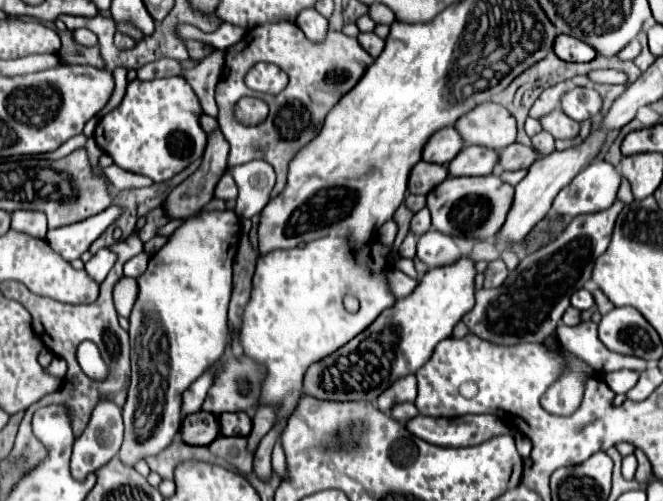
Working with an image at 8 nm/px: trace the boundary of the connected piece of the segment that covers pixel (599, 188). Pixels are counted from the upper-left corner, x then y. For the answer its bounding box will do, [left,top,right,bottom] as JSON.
[552,161,620,221]

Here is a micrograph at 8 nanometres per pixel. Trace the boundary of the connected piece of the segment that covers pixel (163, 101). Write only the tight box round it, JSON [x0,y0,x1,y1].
[94,77,208,183]

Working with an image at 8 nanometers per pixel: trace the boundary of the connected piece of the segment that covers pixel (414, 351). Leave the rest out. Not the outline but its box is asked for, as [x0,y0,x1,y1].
[304,255,476,401]

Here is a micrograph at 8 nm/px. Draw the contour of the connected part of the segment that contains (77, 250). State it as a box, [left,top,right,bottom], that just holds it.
[46,205,120,261]

